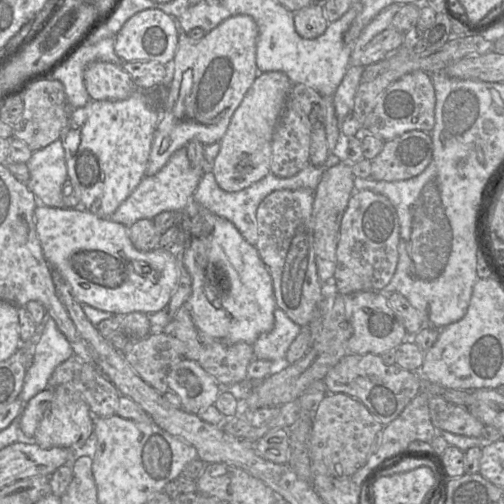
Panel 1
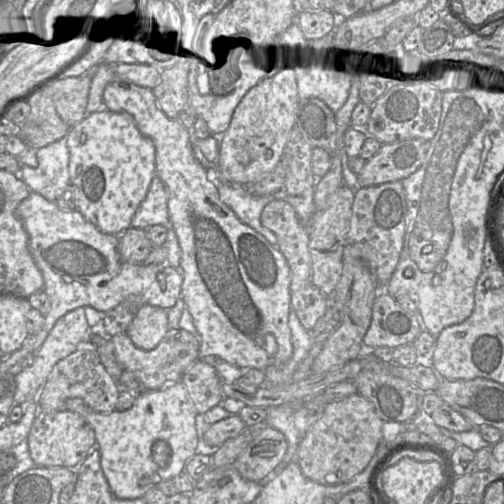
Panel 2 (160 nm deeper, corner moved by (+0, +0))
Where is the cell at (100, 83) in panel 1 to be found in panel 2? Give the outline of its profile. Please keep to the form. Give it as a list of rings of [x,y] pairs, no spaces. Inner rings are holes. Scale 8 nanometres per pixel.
[[[112,81],[108,83],[103,92],[104,107],[113,112],[123,112],[129,114],[136,123],[140,132],[152,140],[155,147],[156,175],[162,180],[168,192],[168,212],[175,234],[181,248],[181,261],[178,268],[183,275],[181,297],[185,302],[185,307],[189,310],[193,324],[201,336],[199,357],[216,357],[241,369],[265,370],[270,365],[285,364],[292,356],[293,346],[291,342],[291,332],[288,326],[288,316],[291,310],[290,305],[290,281],[291,272],[286,259],[277,247],[271,245],[262,235],[253,230],[248,225],[242,223],[233,211],[226,206],[219,198],[217,183],[213,183],[207,178],[207,169],[196,159],[189,140],[189,130],[179,120],[170,119],[159,107],[152,89],[136,85],[130,81]]]

